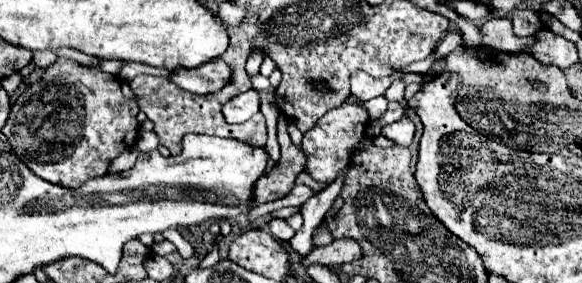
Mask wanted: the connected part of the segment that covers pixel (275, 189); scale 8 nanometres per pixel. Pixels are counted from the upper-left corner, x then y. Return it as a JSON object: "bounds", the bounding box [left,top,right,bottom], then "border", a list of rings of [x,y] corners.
{"bounds":[254,117,306,205],"border":[[[278,117],[278,143],[280,143],[280,161],[272,167],[272,171],[264,173],[254,191],[254,205],[262,205],[268,201],[282,199],[288,195],[296,183],[296,177],[306,169],[306,155],[300,147],[296,147],[286,131],[286,117]]]}

